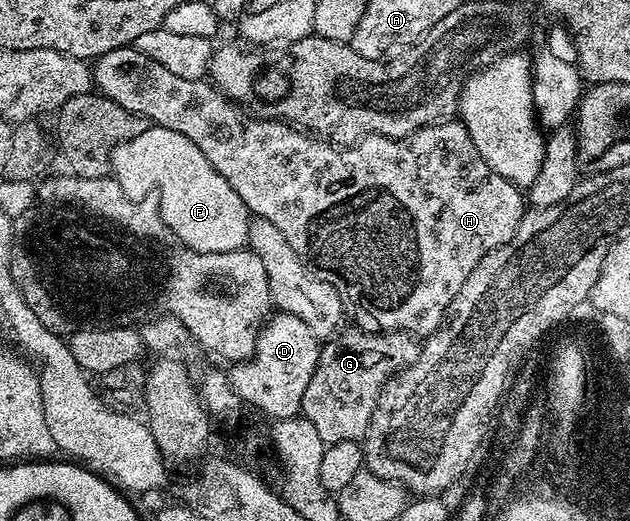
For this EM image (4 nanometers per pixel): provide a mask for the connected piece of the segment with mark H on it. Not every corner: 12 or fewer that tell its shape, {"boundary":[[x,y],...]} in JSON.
{"boundary":[[133,47],[172,129],[364,331],[429,337],[516,233],[460,121],[327,143]]}

